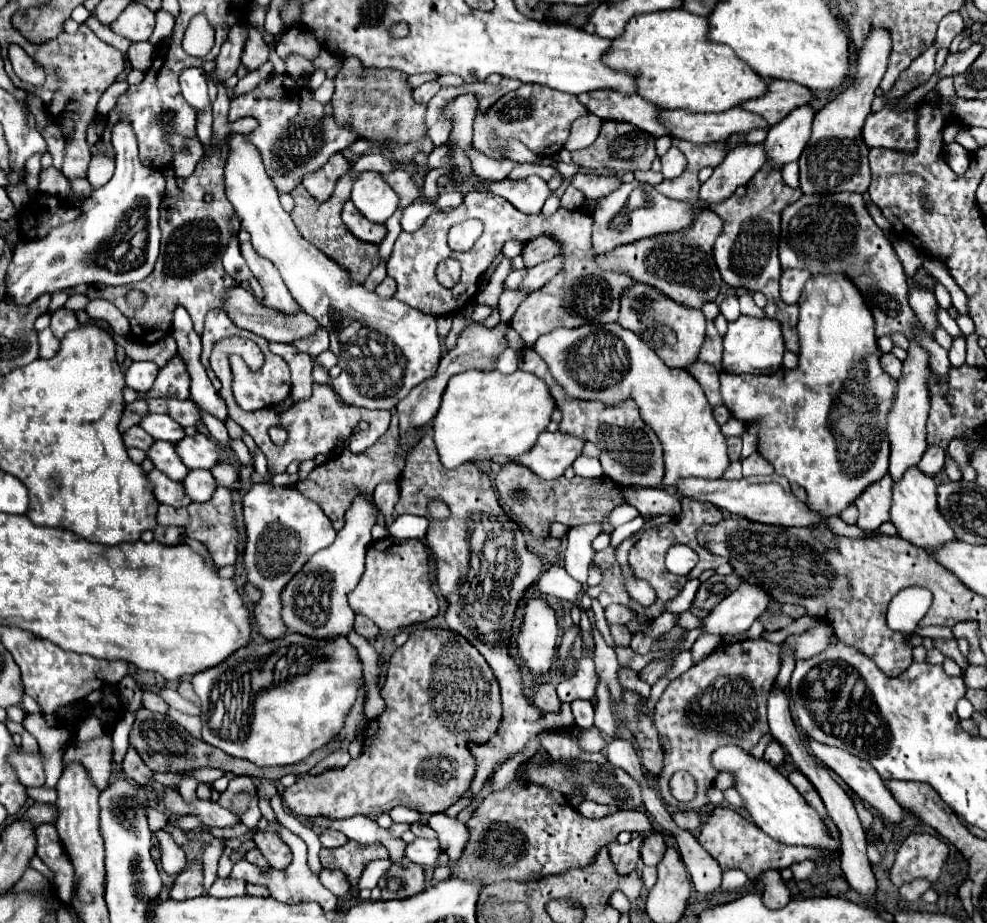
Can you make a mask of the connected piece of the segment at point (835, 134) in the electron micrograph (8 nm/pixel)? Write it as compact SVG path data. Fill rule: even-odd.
M873 27L863 47L859 49L859 65L857 65L857 79L849 85L837 99L827 103L813 121L811 139L805 145L805 151L799 157L799 189L805 195L829 195L839 191L851 193L865 193L871 181L867 153L869 147L863 143L861 129L865 117L871 113L871 101L875 97L875 89L879 87L885 71L887 61L891 55L891 35L883 27Z

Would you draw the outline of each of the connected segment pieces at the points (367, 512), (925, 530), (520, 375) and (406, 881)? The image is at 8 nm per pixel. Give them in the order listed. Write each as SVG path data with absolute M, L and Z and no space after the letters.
M361 495L353 501L345 515L345 527L337 533L337 539L317 551L309 563L285 585L281 593L283 623L289 633L301 633L311 639L337 639L347 637L353 629L355 611L351 611L347 595L359 583L365 567L365 553L371 539L371 527L377 523L375 507Z
M911 467L899 483L893 485L893 505L891 505L891 523L897 527L899 535L913 543L915 547L921 547L925 551L937 551L945 543L957 541L953 529L943 519L939 507L937 507L937 485L933 477L921 473L917 467Z
M521 369L511 375L499 371L459 373L449 381L433 421L441 463L447 469L455 469L465 461L489 461L493 455L523 455L533 449L539 433L547 429L555 407L549 387L533 373Z
M399 859L389 867L389 871L379 879L379 889L381 889L381 899L407 899L423 891L425 885L425 875L423 867L409 861L409 859Z

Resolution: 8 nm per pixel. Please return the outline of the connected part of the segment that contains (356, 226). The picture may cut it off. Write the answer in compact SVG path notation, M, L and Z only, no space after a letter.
M353 201L345 203L343 207L343 223L349 227L349 231L353 235L357 235L357 239L369 241L369 243L383 243L385 235L387 235L387 227L379 225L379 223L371 223L369 219L365 219L359 209L353 205Z

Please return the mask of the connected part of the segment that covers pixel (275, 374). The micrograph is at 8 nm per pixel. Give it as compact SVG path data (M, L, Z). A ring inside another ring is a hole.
M279 355L267 357L257 372L239 364L232 364L232 371L234 398L245 411L275 407L289 397L289 365Z

